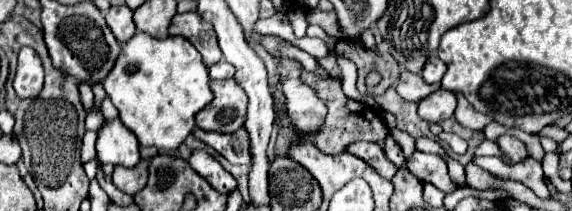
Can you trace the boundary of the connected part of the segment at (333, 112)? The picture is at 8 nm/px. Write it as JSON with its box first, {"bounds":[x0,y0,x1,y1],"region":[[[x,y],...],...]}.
{"bounds":[304,70,388,154],"region":[[[304,70],[304,82],[308,86],[314,86],[318,96],[324,100],[324,104],[328,106],[328,116],[326,116],[326,122],[320,130],[320,134],[312,136],[314,144],[324,150],[326,154],[340,154],[348,148],[348,144],[352,142],[360,142],[360,140],[368,140],[368,142],[384,142],[384,138],[388,136],[388,128],[382,120],[380,114],[376,114],[374,110],[366,108],[364,104],[356,102],[356,100],[350,100],[344,92],[342,92],[342,82],[338,78],[328,78],[328,80],[320,80],[318,76],[314,76],[312,72]]]}

